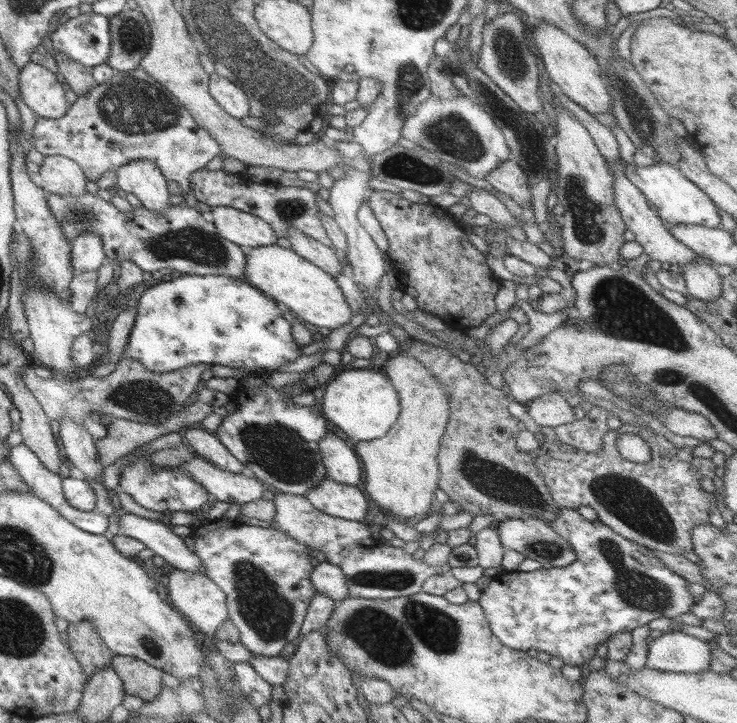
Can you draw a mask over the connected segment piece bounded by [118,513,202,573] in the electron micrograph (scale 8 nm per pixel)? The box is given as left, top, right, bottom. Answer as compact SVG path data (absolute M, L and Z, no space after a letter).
M132 513L120 516L119 521L122 535L140 542L175 569L202 573L202 560L186 547L182 538L170 530L166 521L146 519Z

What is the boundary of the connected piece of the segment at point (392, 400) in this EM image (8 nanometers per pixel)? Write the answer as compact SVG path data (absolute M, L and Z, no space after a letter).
M346 368L330 381L319 405L322 417L338 426L351 441L377 440L396 423L400 413L399 397L388 377L368 369Z

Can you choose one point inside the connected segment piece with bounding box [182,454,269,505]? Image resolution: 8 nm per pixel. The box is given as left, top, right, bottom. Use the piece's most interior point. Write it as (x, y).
(234, 488)

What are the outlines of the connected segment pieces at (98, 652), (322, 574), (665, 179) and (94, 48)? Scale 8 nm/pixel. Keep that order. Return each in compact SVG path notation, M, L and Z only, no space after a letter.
M82 620L78 624L69 625L66 634L68 646L86 677L92 677L96 672L102 671L102 668L111 666L114 654L90 622Z
M320 563L312 568L312 584L317 594L324 594L336 602L347 598L348 587L345 576L339 566L328 563Z
M634 162L626 163L625 175L635 188L645 196L646 201L658 208L660 220L668 227L672 224L692 224L692 226L706 226L706 228L719 227L719 208L712 200L691 180L688 180L676 166L668 164L654 164L646 168L638 168Z
M80 13L76 18L71 18L65 23L57 25L56 30L49 34L57 52L62 52L71 60L92 68L105 64L111 50L111 36L109 31L110 18L99 14Z

